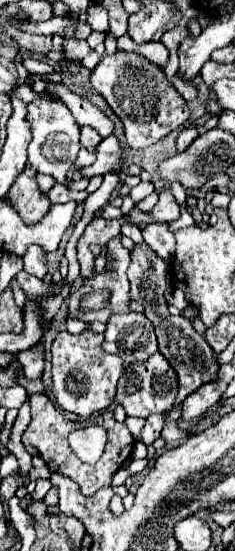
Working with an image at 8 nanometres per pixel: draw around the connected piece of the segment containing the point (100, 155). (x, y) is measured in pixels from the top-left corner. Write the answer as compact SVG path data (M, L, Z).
M112 134L98 144L96 162L92 166L82 168L80 172L82 172L82 176L88 176L88 178L100 176L106 172L118 172L120 174L120 170L124 166L124 158L126 158L126 150L120 144L120 140Z

